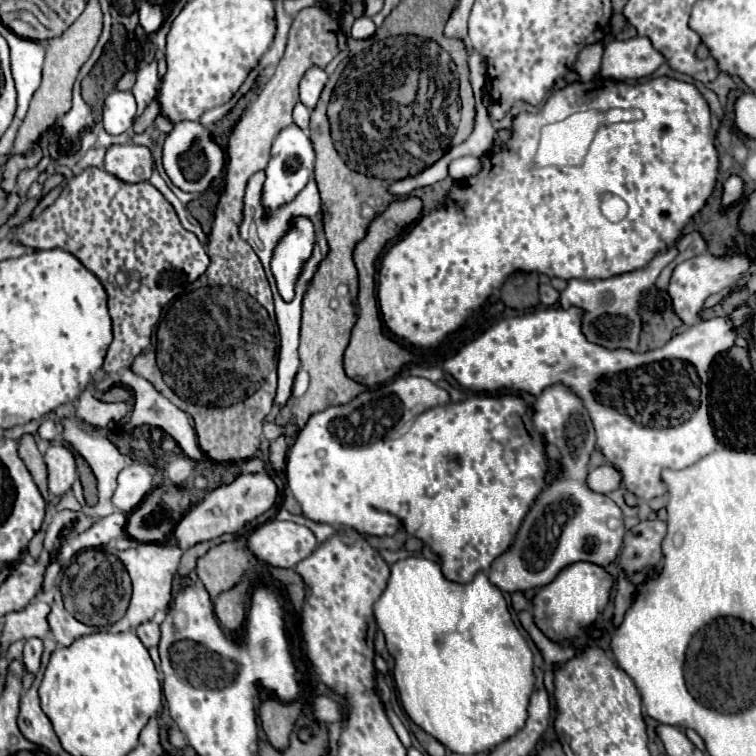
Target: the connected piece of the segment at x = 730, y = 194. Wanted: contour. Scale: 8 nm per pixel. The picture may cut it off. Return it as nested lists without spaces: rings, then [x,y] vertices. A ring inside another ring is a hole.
[[[731,176],[725,180],[723,184],[723,206],[731,206],[735,200],[739,200],[743,196],[745,184],[739,176]]]

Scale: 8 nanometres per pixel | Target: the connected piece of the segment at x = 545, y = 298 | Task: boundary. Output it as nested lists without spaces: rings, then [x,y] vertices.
[[[547,284],[539,286],[539,294],[541,294],[541,302],[545,306],[553,306],[559,300],[559,292],[553,286],[547,286]]]

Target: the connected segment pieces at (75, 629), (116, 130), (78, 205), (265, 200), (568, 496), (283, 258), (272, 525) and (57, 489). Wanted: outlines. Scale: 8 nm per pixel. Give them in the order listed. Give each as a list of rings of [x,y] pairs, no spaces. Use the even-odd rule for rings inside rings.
[[[57,585],[53,606],[51,606],[51,614],[49,614],[49,626],[51,626],[51,632],[53,632],[53,638],[61,644],[71,644],[75,638],[83,636],[83,634],[91,634],[95,632],[97,628],[87,628],[85,624],[77,622],[67,610],[62,599],[62,594]]]
[[[113,92],[103,104],[103,126],[109,134],[123,134],[133,126],[137,112],[135,96],[127,92]]]
[[[87,168],[79,176],[73,176],[61,190],[59,198],[37,218],[31,216],[21,226],[17,226],[11,232],[11,238],[13,242],[19,242],[33,250],[61,248],[65,252],[71,252],[89,272],[101,280],[109,296],[109,314],[113,320],[113,342],[103,364],[105,372],[131,366],[131,362],[151,344],[151,332],[159,322],[161,308],[191,282],[195,282],[209,266],[203,244],[195,234],[187,232],[181,226],[173,206],[153,184],[127,184],[101,168]]]
[[[295,124],[283,128],[273,142],[271,160],[265,168],[267,178],[265,178],[263,196],[261,196],[265,218],[271,210],[277,210],[279,206],[285,206],[287,202],[293,202],[297,198],[299,190],[303,190],[303,186],[307,186],[307,182],[313,176],[313,164],[315,164],[315,150],[313,150],[309,134],[305,130],[299,130],[299,126]]]
[[[551,384],[535,400],[533,422],[535,422],[537,432],[547,442],[555,444],[561,450],[563,474],[561,474],[561,478],[557,478],[557,482],[547,486],[541,492],[541,496],[535,500],[535,506],[529,510],[529,514],[525,516],[525,520],[517,532],[515,544],[493,562],[491,572],[489,572],[489,580],[495,586],[499,586],[499,590],[503,590],[503,592],[517,592],[517,590],[529,590],[529,588],[545,586],[557,576],[557,572],[561,568],[565,568],[573,562],[579,562],[579,560],[607,566],[609,562],[615,560],[615,556],[619,554],[619,550],[623,546],[625,528],[623,528],[621,510],[617,508],[617,504],[611,498],[607,498],[605,494],[597,494],[585,486],[589,454],[595,450],[595,428],[593,428],[593,422],[587,414],[587,408],[583,406],[583,400],[569,386]]]
[[[297,218],[293,230],[279,242],[271,260],[271,270],[277,280],[277,288],[283,300],[293,298],[293,282],[301,272],[303,262],[313,250],[313,224],[307,218]]]
[[[269,520],[249,536],[249,548],[257,558],[277,568],[295,568],[317,550],[315,534],[295,522]]]
[[[63,444],[49,446],[49,450],[45,452],[45,464],[49,472],[49,492],[63,496],[67,490],[71,490],[73,482],[77,480],[73,452]]]

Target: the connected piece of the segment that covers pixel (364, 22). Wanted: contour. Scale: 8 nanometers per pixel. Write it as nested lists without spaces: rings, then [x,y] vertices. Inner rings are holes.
[[[367,16],[357,18],[355,24],[353,24],[353,28],[351,28],[351,36],[353,38],[369,38],[369,36],[373,36],[373,32],[375,32],[375,24]]]

